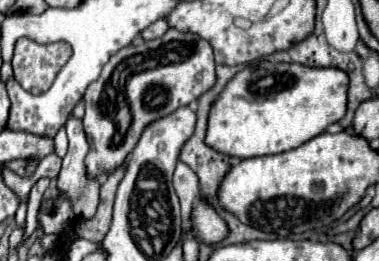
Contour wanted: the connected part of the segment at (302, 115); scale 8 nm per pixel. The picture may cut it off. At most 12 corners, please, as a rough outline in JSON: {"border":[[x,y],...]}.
{"border":[[258,61],[210,107],[206,145],[278,155],[346,113],[340,69]]}

